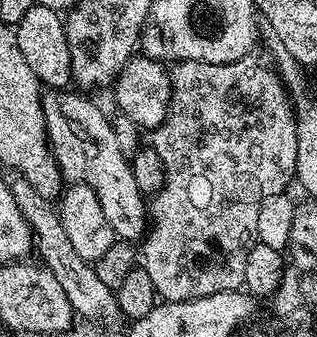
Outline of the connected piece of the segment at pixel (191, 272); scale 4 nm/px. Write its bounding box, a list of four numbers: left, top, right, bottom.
[143,56,297,301]

